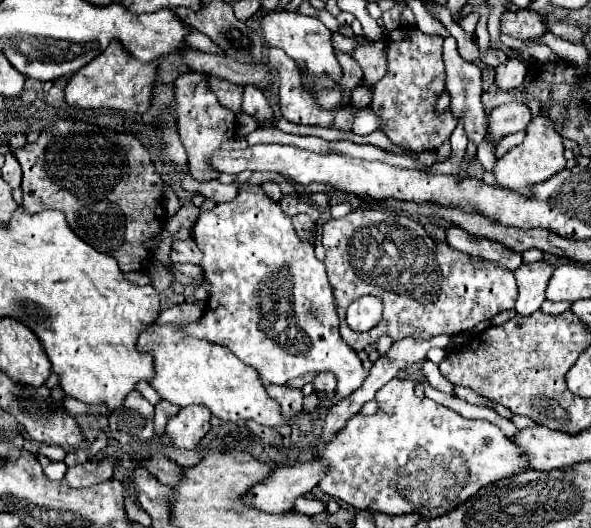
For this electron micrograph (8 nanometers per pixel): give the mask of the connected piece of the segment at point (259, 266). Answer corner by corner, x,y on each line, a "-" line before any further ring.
247,182
233,200
201,212
193,226
193,240
203,250
201,268
205,280
211,284
211,294
205,314
195,324
185,326
187,334
229,348
241,362
255,368
259,376
271,384
285,384
299,374
331,372
337,378
331,406
363,384
367,370
363,370
357,354
339,336
339,316
323,262
315,258
313,244
297,238
291,218
281,212
279,204
273,204
265,196
263,186

